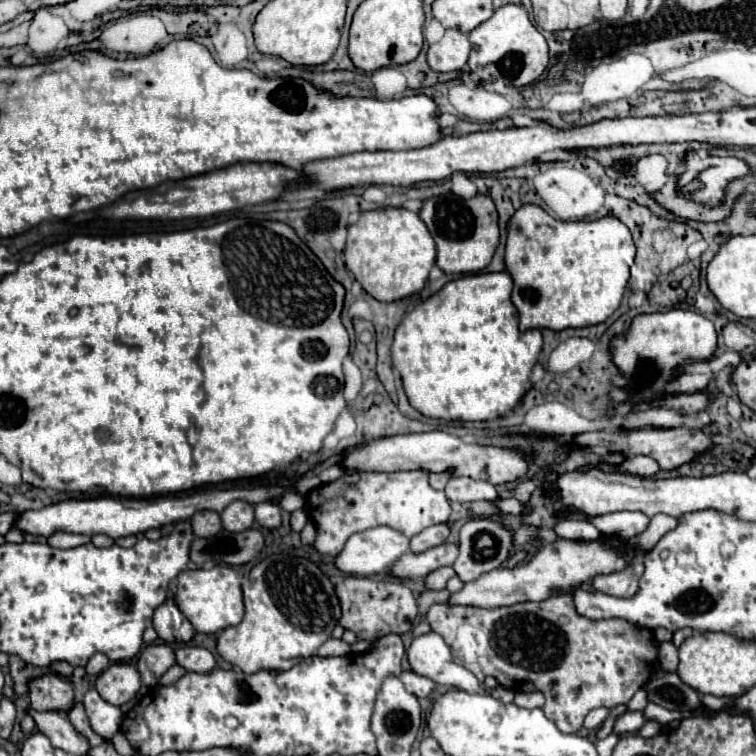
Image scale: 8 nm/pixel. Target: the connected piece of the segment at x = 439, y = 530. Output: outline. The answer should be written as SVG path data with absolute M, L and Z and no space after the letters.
M447 523L427 527L411 539L411 553L423 553L431 547L441 545L447 539L447 535L449 535L449 525Z

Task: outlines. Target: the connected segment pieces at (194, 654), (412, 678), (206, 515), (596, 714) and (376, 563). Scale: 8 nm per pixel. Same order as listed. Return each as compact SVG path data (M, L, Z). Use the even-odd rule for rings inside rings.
M179 647L175 649L177 665L195 673L209 673L217 667L215 657L205 647Z
M403 671L403 673L399 675L399 679L403 681L405 689L407 689L409 693L417 695L419 699L427 697L427 695L433 691L433 687L435 687L435 683L433 683L431 679L427 679L427 677L421 677L421 675L413 673L413 671Z
M201 511L191 517L193 533L197 537L213 537L221 531L221 519L217 511Z
M605 707L593 709L593 711L585 717L585 727L587 727L587 729L597 729L597 727L601 727L601 723L605 721L607 715L609 715L609 709L605 709Z
M387 525L355 533L337 555L335 565L347 575L375 575L387 571L409 549L409 539Z

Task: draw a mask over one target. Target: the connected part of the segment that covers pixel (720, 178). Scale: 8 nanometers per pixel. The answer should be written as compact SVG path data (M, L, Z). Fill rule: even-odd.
M687 151L685 153L685 171L679 175L677 179L677 191L681 197L691 199L695 203L707 205L707 207L717 207L725 201L725 191L727 185L733 179L741 179L751 175L751 167L737 157L713 157L713 155L705 155L701 157L697 151Z

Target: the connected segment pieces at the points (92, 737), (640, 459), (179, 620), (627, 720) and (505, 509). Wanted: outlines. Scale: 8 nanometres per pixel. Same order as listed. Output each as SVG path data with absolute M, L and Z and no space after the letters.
M75 705L69 713L67 713L67 717L69 717L69 721L71 721L71 725L93 745L93 747L97 747L97 745L101 745L101 743L105 743L105 739L101 737L101 735L97 735L93 729L91 729L91 725L89 725L89 719L87 719L87 715L85 715L85 709L83 709L83 705Z
M635 455L635 457L627 457L623 463L613 465L613 463L597 463L597 465L583 465L577 471L589 471L589 469L601 469L607 473L627 473L627 475L635 475L635 477L653 477L655 473L659 473L659 463L649 457L649 455Z
M163 603L155 609L153 627L165 643L189 643L193 639L193 625L175 603Z
M625 711L617 717L613 733L623 735L623 733L637 733L649 719L643 715L643 711Z
M509 497L509 499L497 499L495 505L499 507L501 513L513 513L513 515L521 515L523 509L525 509L525 505L523 505L519 499L515 499L515 497Z

